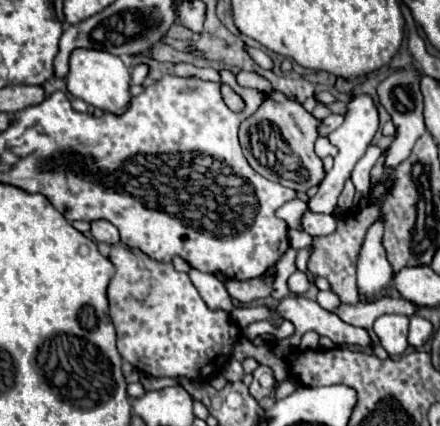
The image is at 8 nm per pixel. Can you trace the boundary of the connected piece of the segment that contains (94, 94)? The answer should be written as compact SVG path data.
M78 48L78 52L74 52L74 56L70 56L70 72L66 76L66 84L68 90L74 98L84 100L86 104L100 108L104 112L110 114L124 114L128 110L130 104L130 72L126 68L126 64L110 54L110 52L102 52L102 50L82 50Z

